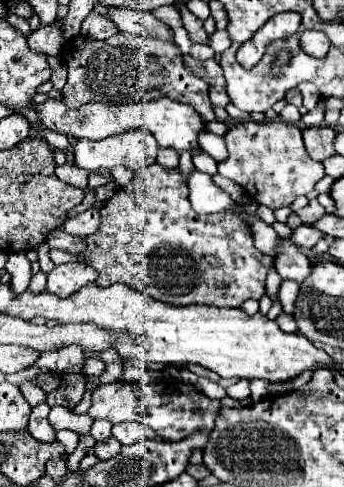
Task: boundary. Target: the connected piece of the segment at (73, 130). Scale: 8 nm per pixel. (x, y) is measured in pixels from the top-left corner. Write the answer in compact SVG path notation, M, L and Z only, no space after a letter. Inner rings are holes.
M48 99L40 105L36 105L36 113L40 123L46 129L64 133L72 139L90 139L90 141L100 141L104 137L120 135L124 131L134 131L142 129L148 131L150 135L156 137L158 147L162 149L174 149L176 153L182 151L200 151L198 145L198 133L206 131L204 119L194 111L194 107L188 107L184 103L176 103L174 99L156 99L148 103L132 103L132 105L104 105L104 103L86 103L80 109L68 111L68 107L58 101L58 99Z

